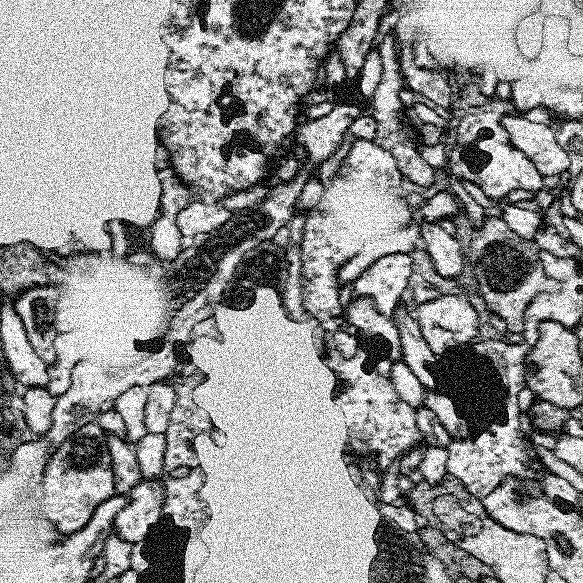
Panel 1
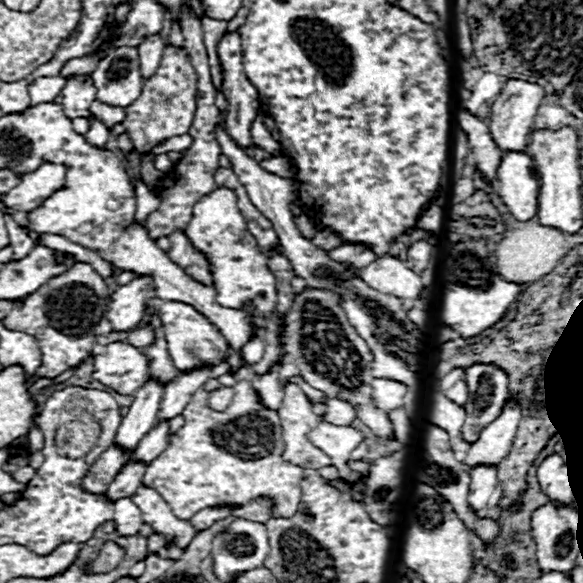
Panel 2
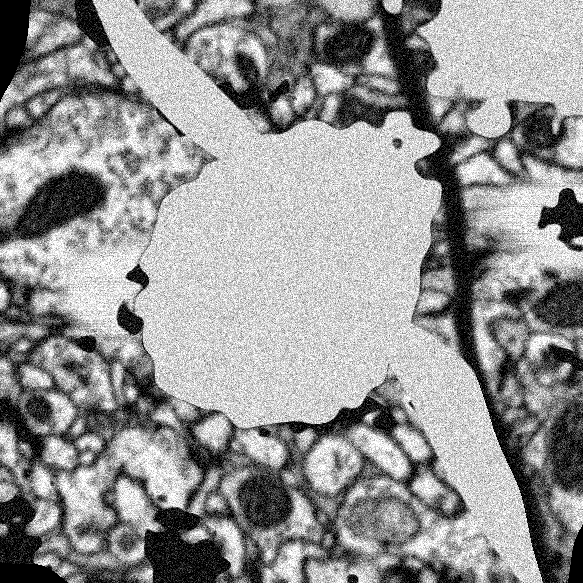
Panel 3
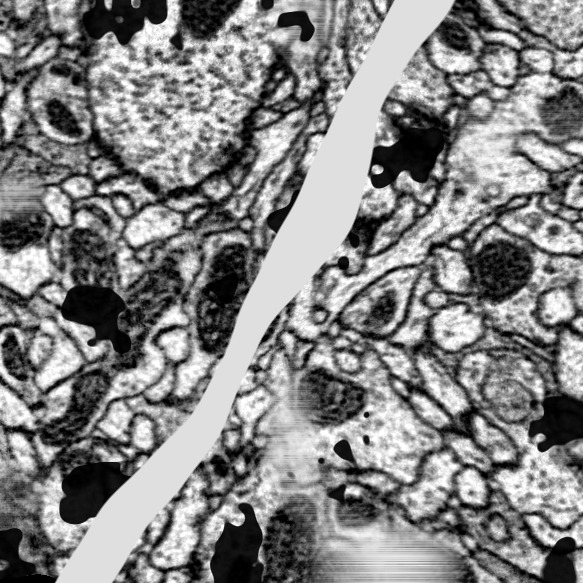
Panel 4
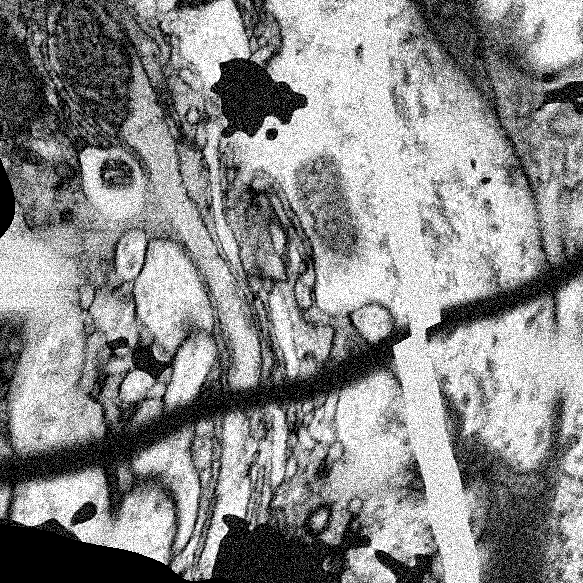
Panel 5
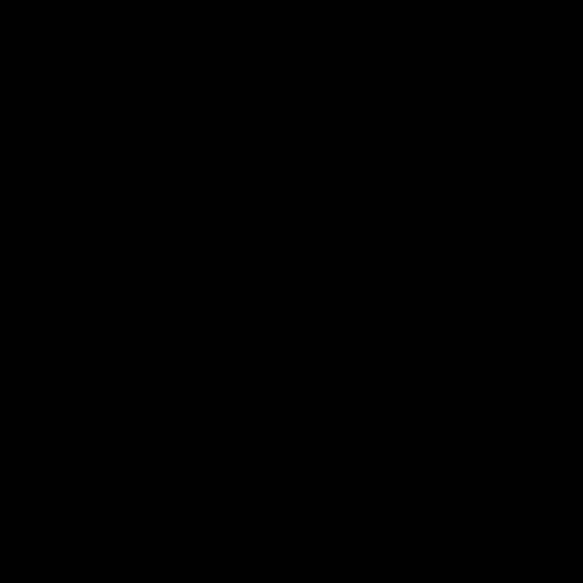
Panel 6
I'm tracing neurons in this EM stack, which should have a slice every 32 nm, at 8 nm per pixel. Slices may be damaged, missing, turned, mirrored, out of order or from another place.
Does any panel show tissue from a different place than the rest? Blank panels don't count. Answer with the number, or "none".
5

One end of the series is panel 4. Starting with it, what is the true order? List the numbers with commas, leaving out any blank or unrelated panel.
4, 2, 3, 1

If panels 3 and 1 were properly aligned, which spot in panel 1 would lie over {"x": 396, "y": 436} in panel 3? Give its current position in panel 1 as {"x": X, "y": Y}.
{"x": 406, "y": 375}

